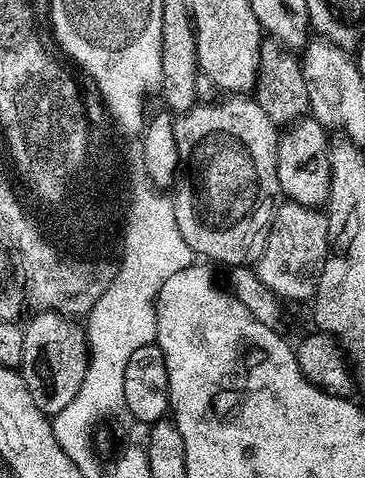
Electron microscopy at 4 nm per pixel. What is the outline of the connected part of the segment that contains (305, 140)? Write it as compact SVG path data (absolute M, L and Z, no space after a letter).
M304 115L286 126L277 147L277 179L280 194L299 205L323 207L327 204L331 168L329 167L328 130L316 117Z

